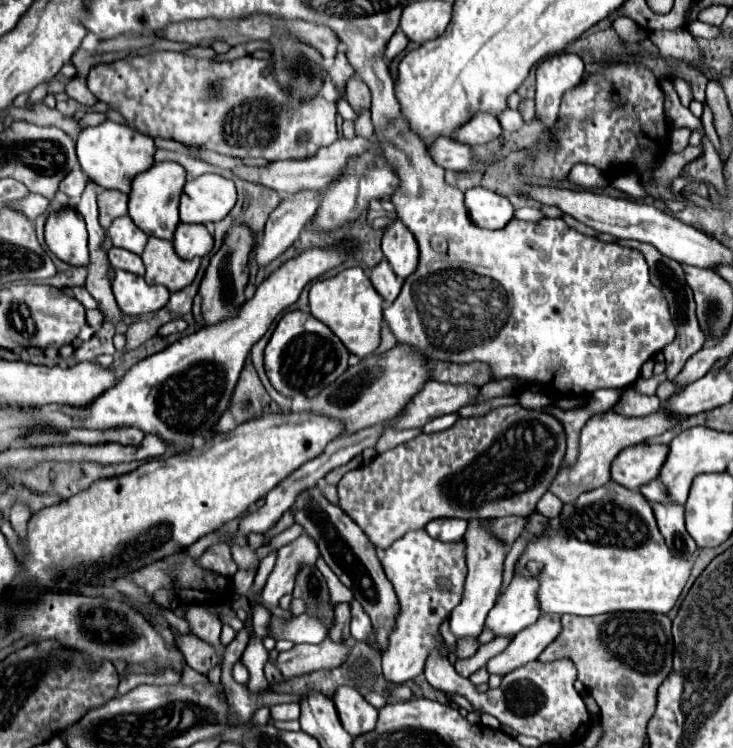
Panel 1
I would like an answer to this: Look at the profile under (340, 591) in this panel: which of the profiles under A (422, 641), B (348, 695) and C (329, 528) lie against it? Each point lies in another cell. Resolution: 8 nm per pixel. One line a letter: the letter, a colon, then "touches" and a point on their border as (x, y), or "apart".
A: apart
B: apart
C: touches (337, 577)

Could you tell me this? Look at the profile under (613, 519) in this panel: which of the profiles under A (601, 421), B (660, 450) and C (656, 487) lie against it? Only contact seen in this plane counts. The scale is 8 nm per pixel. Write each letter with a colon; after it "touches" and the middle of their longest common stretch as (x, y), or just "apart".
A: touches (587, 491)
B: touches (624, 486)
C: touches (644, 497)

